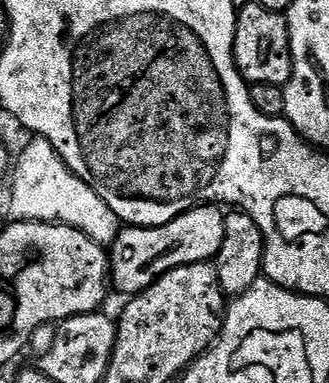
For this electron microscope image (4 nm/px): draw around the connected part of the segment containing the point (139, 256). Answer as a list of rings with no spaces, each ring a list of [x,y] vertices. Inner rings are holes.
[[[204,204],[159,228],[123,227],[108,252],[108,276],[113,287],[115,284],[126,298],[133,298],[173,268],[213,261],[224,242],[225,221],[221,207]]]

